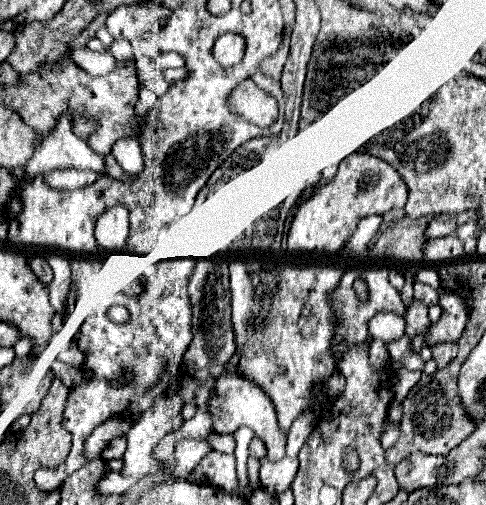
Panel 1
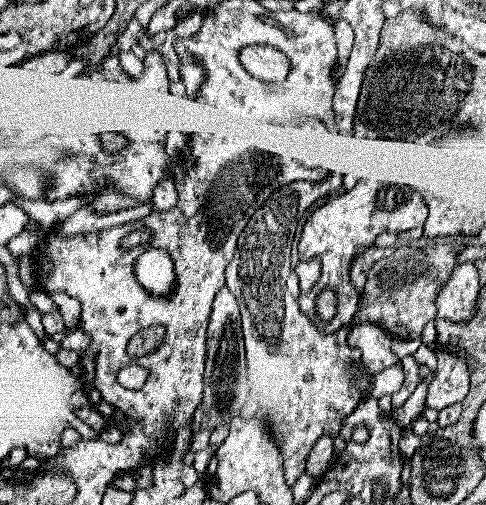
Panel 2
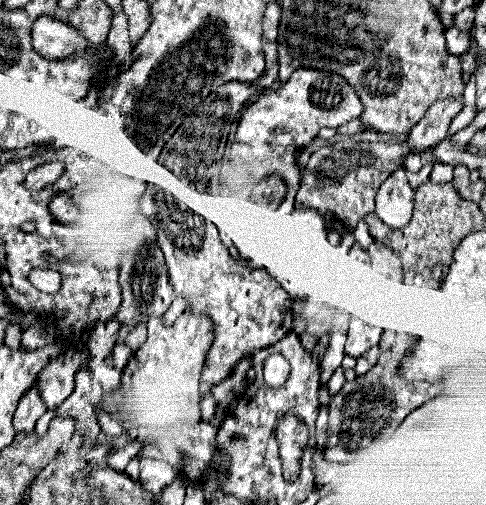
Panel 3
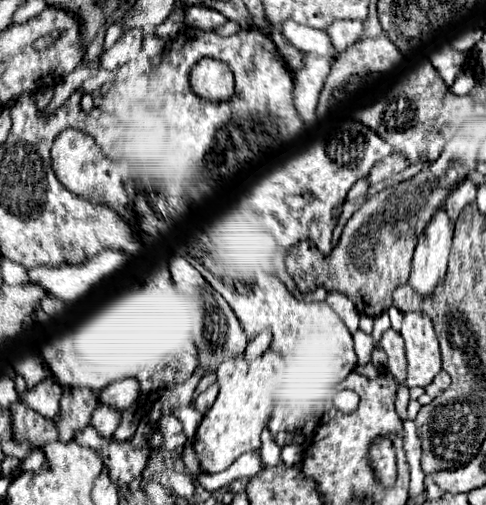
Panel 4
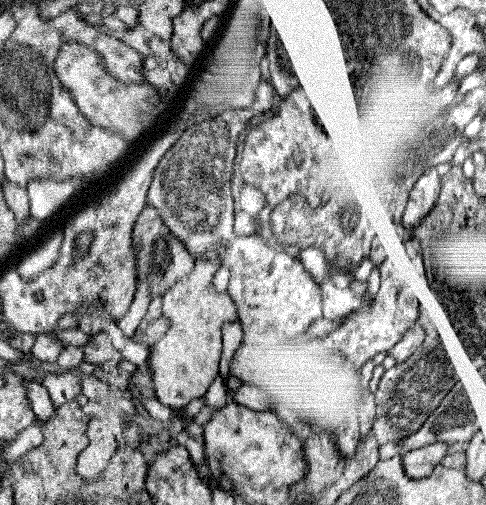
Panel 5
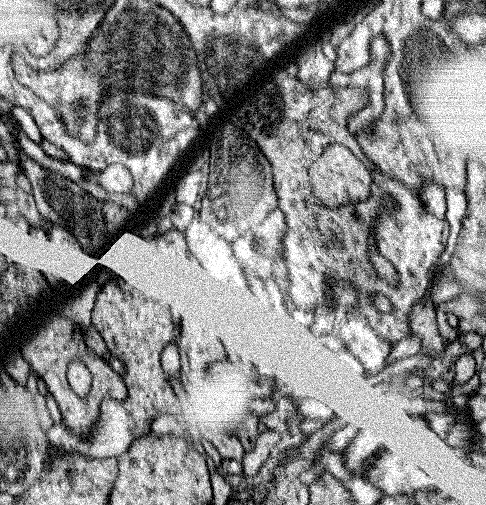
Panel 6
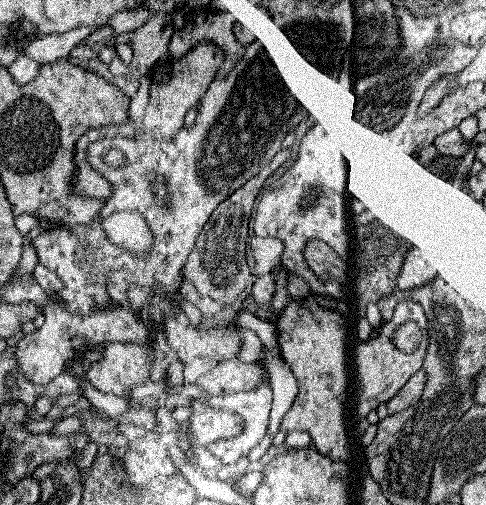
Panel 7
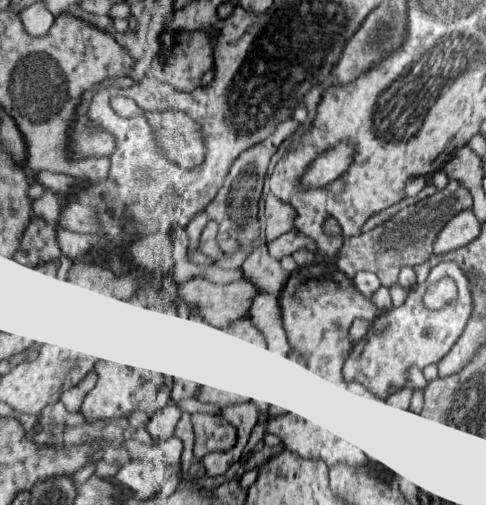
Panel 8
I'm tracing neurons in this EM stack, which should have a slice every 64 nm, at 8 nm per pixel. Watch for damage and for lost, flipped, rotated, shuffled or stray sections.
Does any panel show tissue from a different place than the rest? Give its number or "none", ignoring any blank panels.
none

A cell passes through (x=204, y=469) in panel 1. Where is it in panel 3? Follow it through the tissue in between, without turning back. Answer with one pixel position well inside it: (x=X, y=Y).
(x=155, y=476)

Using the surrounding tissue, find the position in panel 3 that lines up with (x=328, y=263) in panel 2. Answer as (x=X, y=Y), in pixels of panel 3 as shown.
(x=268, y=155)

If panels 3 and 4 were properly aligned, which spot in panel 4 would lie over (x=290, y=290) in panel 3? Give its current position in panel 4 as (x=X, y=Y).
(x=349, y=326)

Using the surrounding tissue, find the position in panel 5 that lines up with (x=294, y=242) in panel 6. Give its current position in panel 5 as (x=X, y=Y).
(x=129, y=247)

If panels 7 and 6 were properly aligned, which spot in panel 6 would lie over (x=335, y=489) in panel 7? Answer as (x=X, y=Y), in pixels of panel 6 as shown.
(x=137, y=476)

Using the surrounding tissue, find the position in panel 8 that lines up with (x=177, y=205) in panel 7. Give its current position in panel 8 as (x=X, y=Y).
(x=198, y=149)

